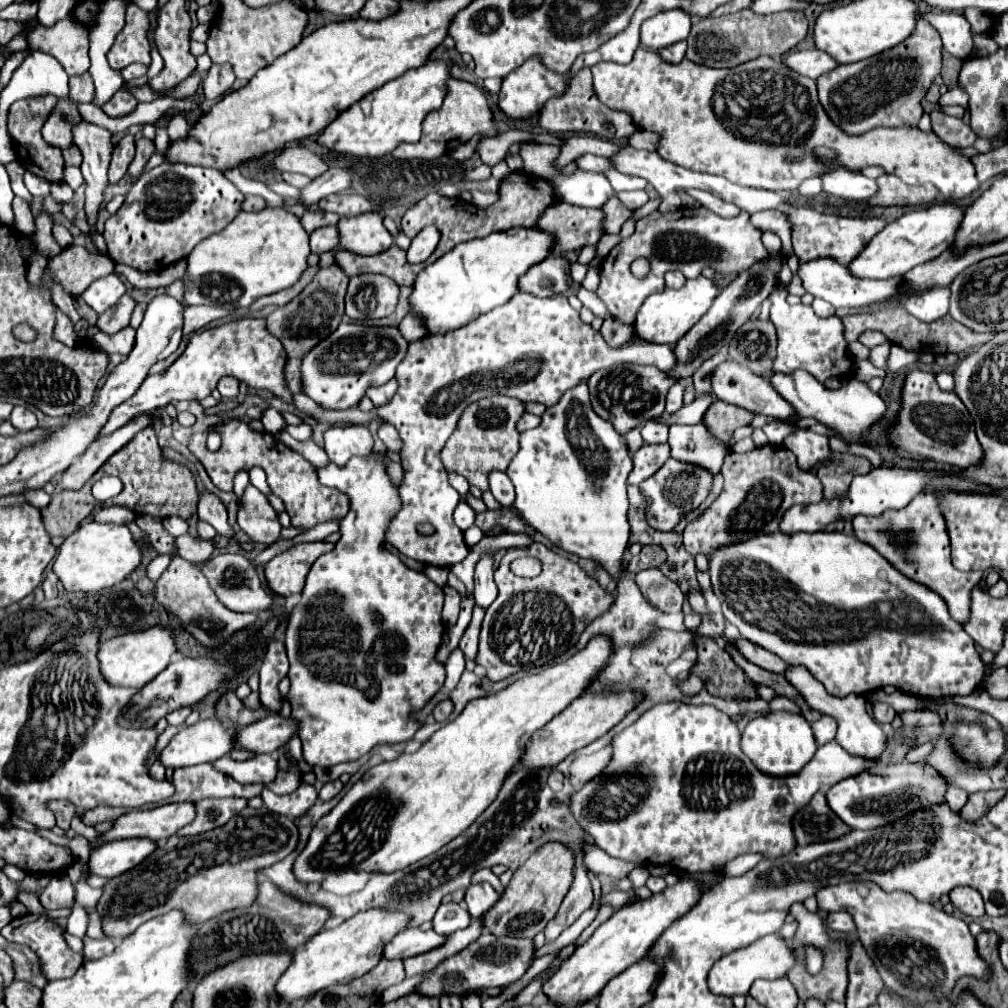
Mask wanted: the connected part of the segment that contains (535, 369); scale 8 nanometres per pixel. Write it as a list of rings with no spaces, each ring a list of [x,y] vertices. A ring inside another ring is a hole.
[[[519,292],[498,310],[490,310],[458,330],[428,334],[410,344],[396,372],[398,392],[390,402],[374,408],[384,422],[396,426],[402,440],[400,462],[404,478],[398,486],[402,506],[386,530],[386,542],[400,554],[440,568],[450,568],[468,556],[470,548],[464,542],[464,532],[452,520],[460,494],[448,484],[440,462],[440,450],[468,404],[502,394],[520,402],[554,406],[566,390],[578,386],[600,368],[628,362],[654,364],[668,372],[676,366],[674,346],[632,342],[622,348],[610,348],[600,332],[580,320],[565,295],[544,298],[544,304],[542,310],[542,298]],[[422,522],[434,524],[436,534],[428,538],[416,536],[416,526]]]

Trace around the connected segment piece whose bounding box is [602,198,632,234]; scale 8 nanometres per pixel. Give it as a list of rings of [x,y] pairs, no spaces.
[[[612,198],[612,202],[608,202],[608,206],[602,206],[602,210],[604,210],[604,214],[608,214],[608,222],[604,222],[604,226],[608,226],[608,234],[618,234],[622,224],[628,218],[632,218],[632,210],[628,210],[620,202],[616,202],[616,198]]]

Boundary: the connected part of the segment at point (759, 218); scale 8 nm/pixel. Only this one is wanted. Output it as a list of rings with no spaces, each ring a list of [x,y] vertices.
[[[766,210],[766,212],[758,212],[752,216],[752,224],[760,230],[770,230],[774,234],[780,236],[782,240],[782,248],[784,252],[792,254],[792,242],[790,242],[790,222],[786,218],[786,214],[776,212],[776,210]]]

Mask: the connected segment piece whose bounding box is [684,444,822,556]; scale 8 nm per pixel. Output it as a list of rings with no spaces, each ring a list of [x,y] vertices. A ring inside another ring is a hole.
[[[764,444],[744,454],[730,452],[724,458],[720,472],[724,476],[720,496],[684,528],[684,546],[692,556],[708,556],[716,546],[740,542],[756,534],[772,534],[778,530],[780,518],[790,506],[812,504],[822,498],[820,480],[806,470],[800,470],[796,456],[784,446]]]

